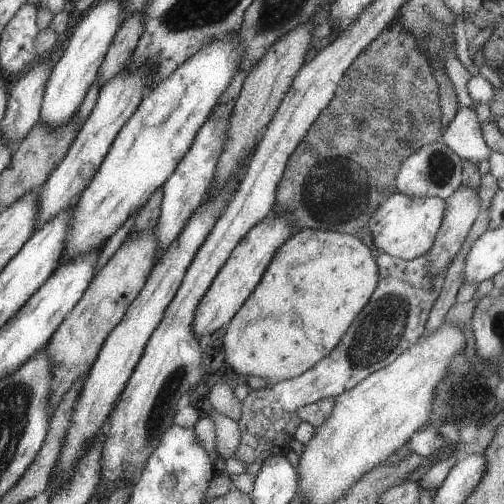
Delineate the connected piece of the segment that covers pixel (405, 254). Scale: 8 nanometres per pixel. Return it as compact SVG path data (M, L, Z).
M392 194L376 208L367 227L374 238L374 245L381 253L394 258L412 260L428 253L434 245L442 218L446 212L446 200L439 197L410 197L406 194Z

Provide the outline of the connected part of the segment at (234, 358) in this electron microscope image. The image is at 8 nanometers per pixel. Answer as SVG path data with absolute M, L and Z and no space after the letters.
M302 229L276 252L262 280L228 322L226 359L239 374L276 383L300 376L330 354L370 302L378 284L377 258L358 238Z

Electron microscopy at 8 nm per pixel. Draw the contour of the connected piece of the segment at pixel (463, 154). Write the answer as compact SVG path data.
M460 107L454 120L448 124L440 141L447 145L461 161L480 164L492 152L484 141L480 120L473 107Z

